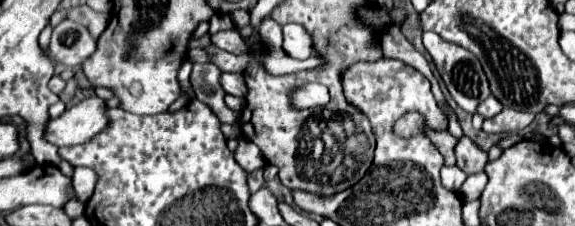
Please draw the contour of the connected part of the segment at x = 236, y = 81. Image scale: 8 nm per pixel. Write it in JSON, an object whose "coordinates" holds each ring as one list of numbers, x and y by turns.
{"coordinates":[[224,72,222,88,232,96,246,96,246,84,244,84,244,76,240,72]]}

